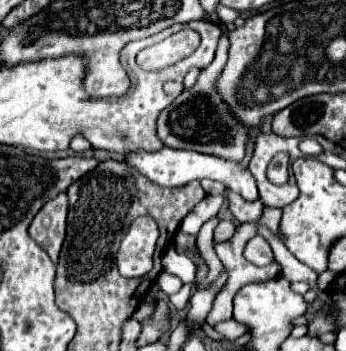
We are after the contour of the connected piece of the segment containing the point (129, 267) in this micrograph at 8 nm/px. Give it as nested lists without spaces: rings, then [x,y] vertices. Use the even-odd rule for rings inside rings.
[[[152,218],[134,220],[116,256],[120,274],[132,278],[150,272],[156,240],[158,240],[158,226]]]

